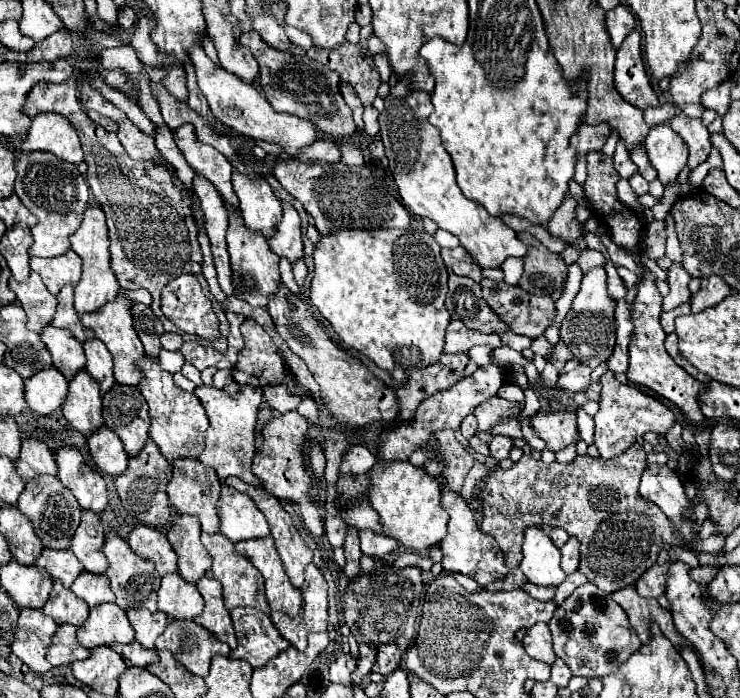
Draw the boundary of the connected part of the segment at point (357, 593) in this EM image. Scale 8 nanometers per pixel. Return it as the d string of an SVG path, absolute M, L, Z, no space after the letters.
M374 559L376 567L352 579L344 591L344 623L350 627L358 643L366 643L376 651L372 671L388 675L398 669L412 637L422 597L422 579L418 567L396 567L384 559Z

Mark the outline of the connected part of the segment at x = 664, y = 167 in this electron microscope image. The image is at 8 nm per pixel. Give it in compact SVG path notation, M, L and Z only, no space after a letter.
M654 125L646 137L646 153L658 173L660 183L666 187L674 183L678 173L686 167L686 143L670 129L670 125Z

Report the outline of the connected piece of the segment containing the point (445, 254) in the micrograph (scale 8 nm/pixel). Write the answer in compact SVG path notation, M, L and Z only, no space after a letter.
M454 247L454 249L442 249L442 259L446 263L446 267L460 277L470 277L476 283L482 281L482 269L478 269L474 265L474 261L466 259L464 249L462 247Z

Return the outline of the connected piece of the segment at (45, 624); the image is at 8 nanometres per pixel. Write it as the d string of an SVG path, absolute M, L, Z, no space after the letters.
M22 609L14 633L14 641L10 645L12 653L22 659L32 671L46 673L52 665L46 661L46 651L50 645L50 637L56 633L56 623L42 609Z

